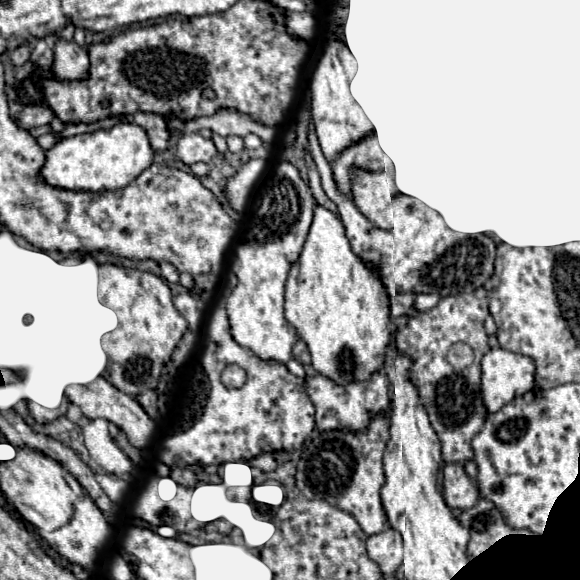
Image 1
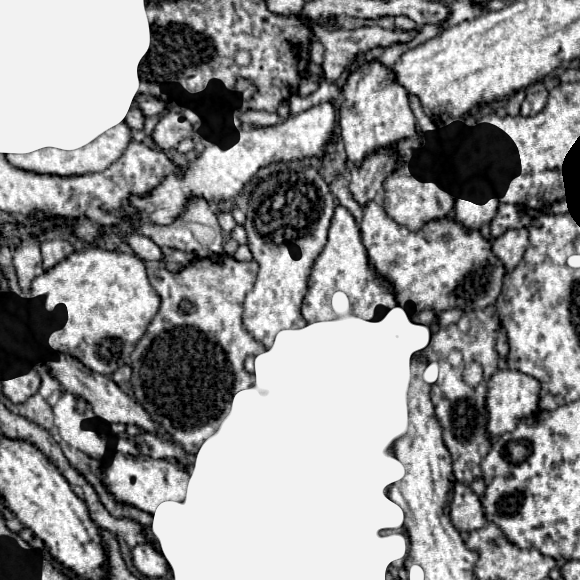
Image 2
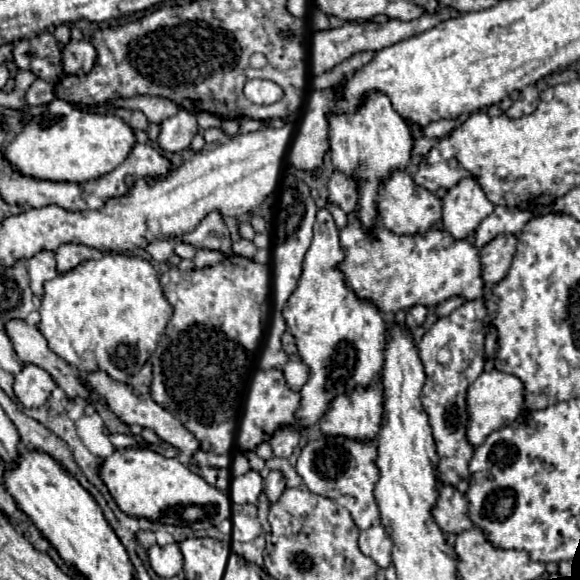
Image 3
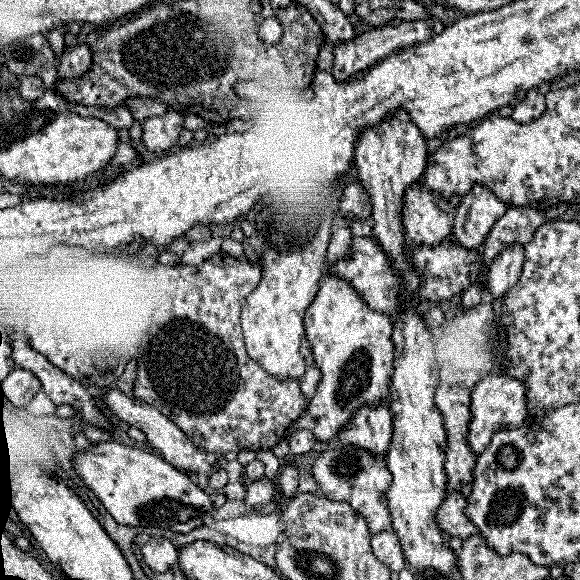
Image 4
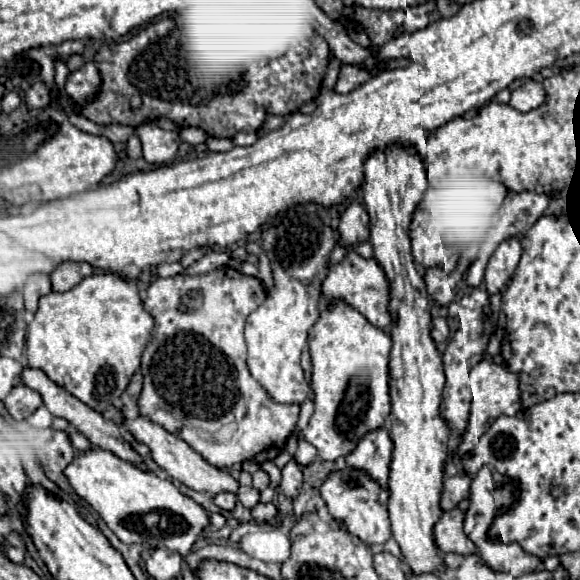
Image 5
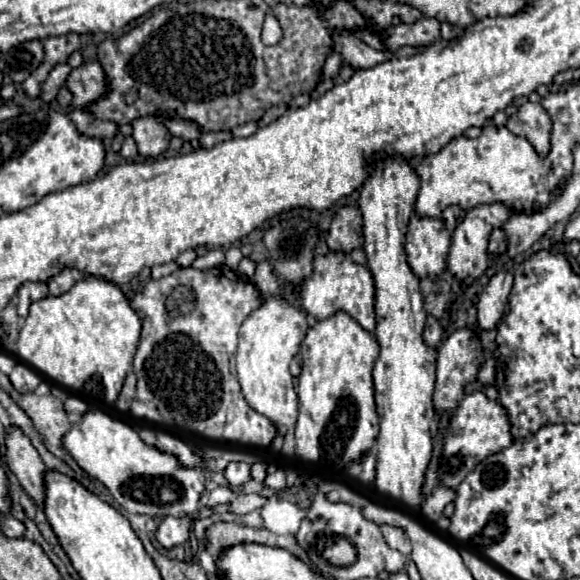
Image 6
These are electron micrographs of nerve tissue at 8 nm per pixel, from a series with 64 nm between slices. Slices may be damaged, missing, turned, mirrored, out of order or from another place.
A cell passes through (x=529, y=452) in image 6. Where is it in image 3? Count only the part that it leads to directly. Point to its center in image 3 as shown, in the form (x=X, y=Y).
(x=554, y=484)

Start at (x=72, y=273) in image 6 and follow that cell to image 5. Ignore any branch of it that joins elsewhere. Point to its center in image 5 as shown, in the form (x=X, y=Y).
(x=71, y=273)

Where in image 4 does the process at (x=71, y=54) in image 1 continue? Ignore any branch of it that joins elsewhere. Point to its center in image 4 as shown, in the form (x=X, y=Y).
(x=75, y=62)

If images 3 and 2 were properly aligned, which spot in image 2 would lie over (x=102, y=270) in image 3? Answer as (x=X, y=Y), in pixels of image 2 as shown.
(x=89, y=268)

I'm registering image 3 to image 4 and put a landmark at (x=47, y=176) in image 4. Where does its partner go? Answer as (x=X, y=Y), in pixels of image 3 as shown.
(x=58, y=178)

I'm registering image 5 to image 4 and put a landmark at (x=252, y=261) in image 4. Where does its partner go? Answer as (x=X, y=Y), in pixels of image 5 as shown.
(x=254, y=274)

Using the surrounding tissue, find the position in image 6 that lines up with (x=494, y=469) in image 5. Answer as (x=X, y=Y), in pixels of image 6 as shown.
(x=489, y=497)

